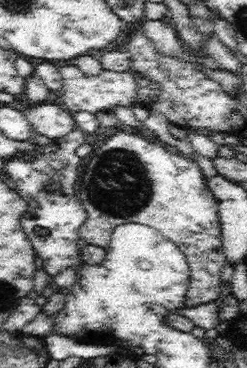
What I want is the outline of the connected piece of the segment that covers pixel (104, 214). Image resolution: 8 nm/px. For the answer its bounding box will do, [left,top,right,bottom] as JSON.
[78,127,226,307]

